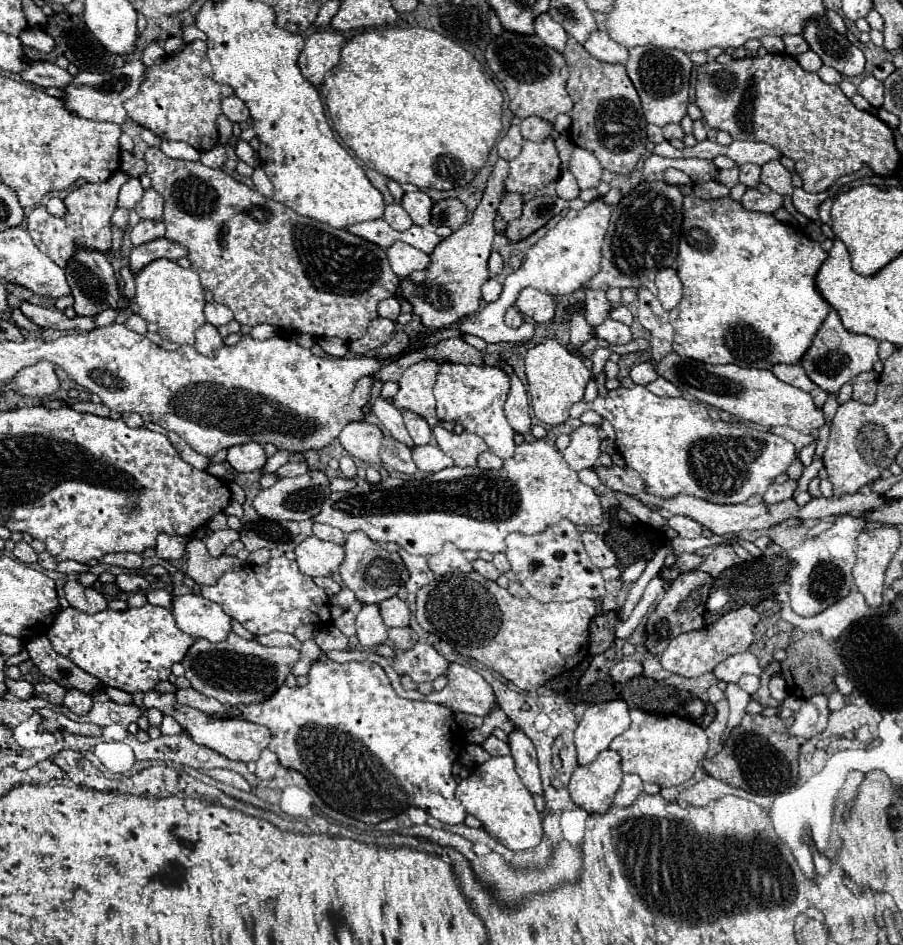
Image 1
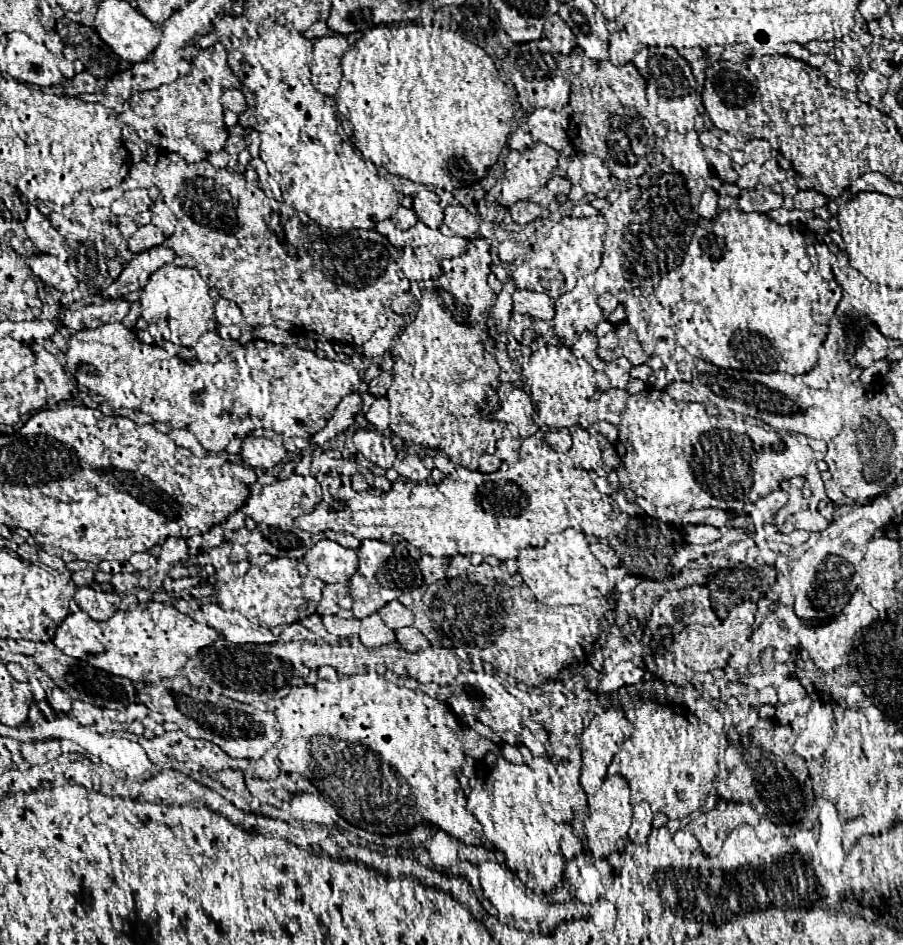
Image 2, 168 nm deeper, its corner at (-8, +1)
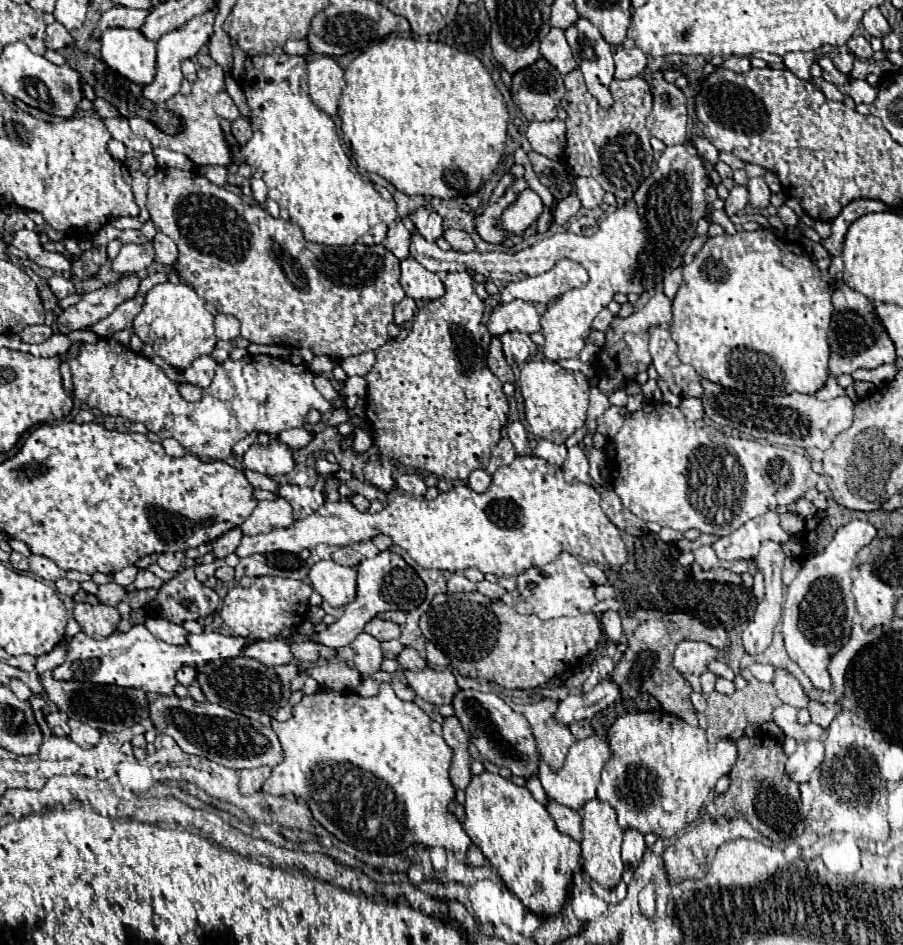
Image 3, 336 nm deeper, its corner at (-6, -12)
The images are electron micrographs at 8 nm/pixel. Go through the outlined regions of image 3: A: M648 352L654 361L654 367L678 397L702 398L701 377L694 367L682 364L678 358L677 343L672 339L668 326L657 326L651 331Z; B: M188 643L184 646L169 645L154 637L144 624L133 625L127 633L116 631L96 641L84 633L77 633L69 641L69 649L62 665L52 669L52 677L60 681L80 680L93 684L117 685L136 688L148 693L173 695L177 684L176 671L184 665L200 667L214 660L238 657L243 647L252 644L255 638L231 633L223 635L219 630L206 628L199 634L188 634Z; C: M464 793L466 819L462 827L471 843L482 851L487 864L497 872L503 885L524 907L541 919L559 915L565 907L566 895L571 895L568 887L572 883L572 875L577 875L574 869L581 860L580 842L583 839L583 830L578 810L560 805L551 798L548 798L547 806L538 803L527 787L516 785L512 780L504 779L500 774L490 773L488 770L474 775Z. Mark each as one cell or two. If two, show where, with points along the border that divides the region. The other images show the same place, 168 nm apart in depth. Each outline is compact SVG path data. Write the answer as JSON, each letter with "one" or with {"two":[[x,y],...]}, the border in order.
{"A":"one","B":"one","C":{"two":[[546,806],[545,809],[555,826],[579,842]]}}

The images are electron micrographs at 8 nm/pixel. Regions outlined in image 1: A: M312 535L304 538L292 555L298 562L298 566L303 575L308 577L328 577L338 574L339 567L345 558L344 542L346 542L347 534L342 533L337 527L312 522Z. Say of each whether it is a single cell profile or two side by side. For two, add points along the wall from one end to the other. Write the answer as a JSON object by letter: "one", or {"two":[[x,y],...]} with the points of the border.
{"A":{"two":[[313,533],[323,540],[330,540],[342,545]]}}

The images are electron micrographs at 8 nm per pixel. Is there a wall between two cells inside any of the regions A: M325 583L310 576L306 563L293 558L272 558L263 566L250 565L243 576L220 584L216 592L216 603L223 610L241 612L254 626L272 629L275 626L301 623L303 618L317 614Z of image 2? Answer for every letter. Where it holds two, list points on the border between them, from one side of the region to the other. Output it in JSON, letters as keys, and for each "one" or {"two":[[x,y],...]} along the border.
{"A":"one"}

